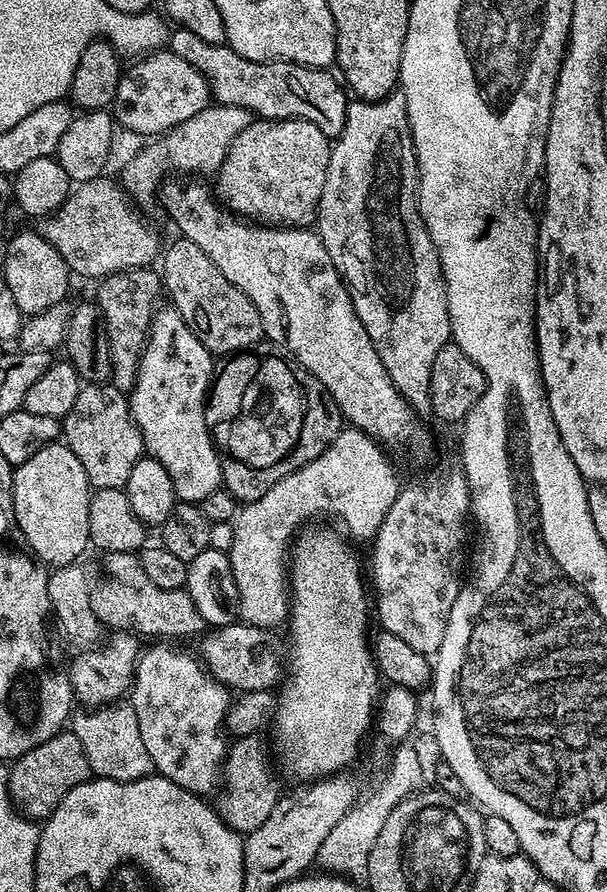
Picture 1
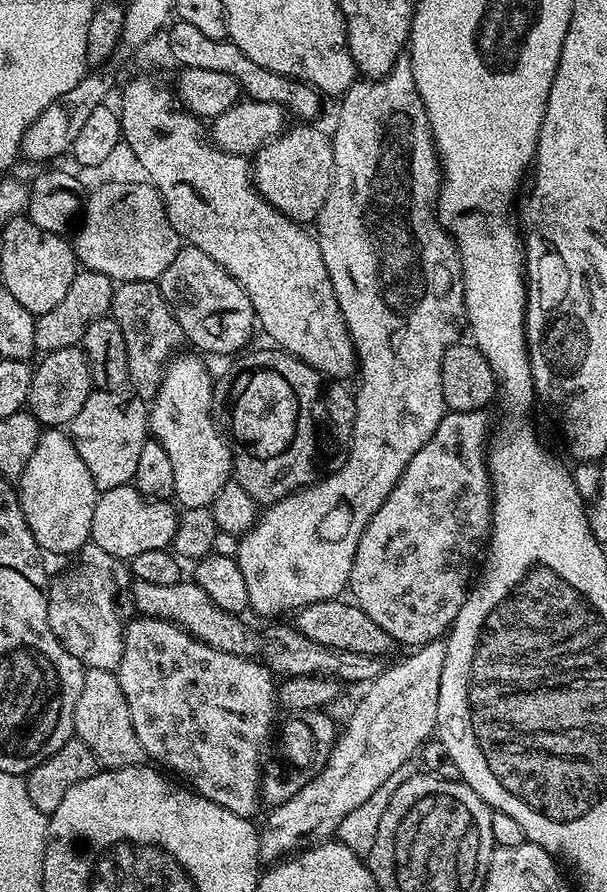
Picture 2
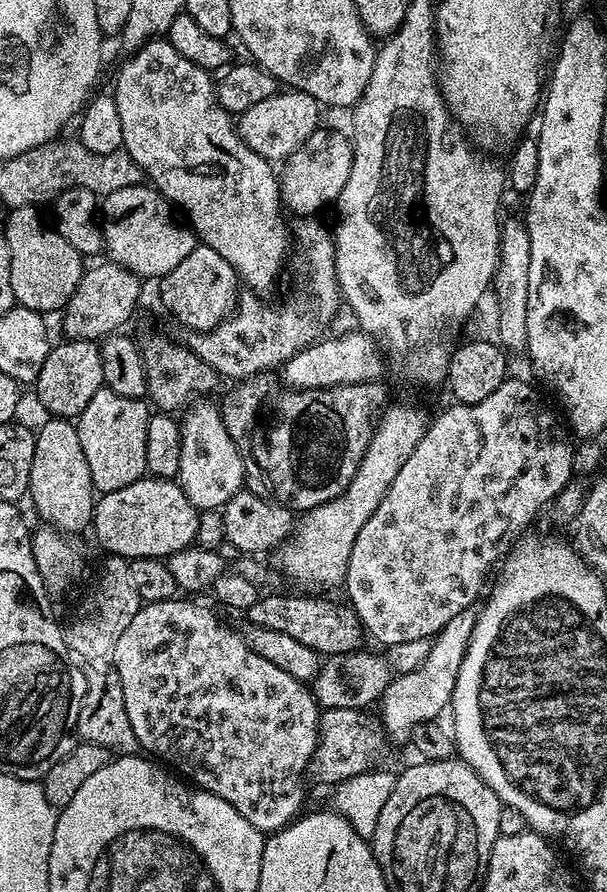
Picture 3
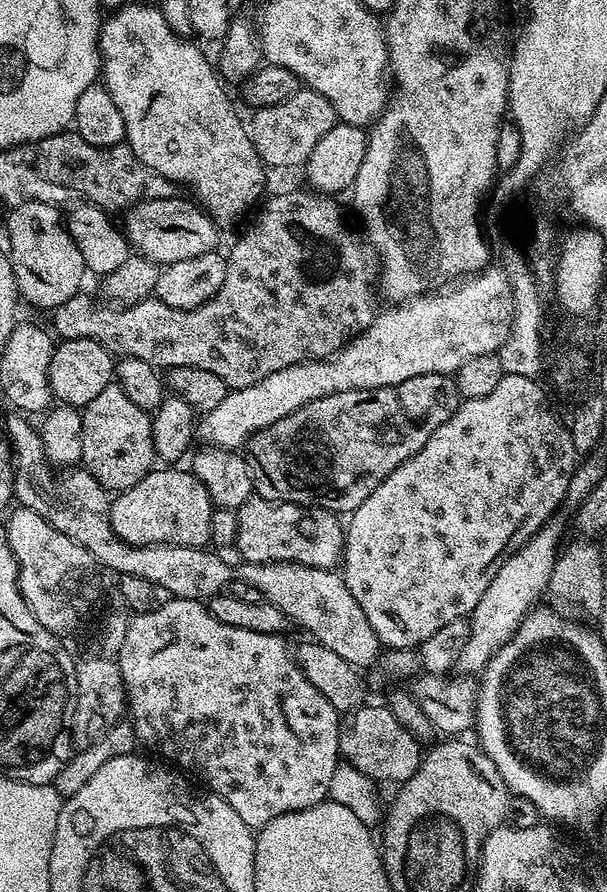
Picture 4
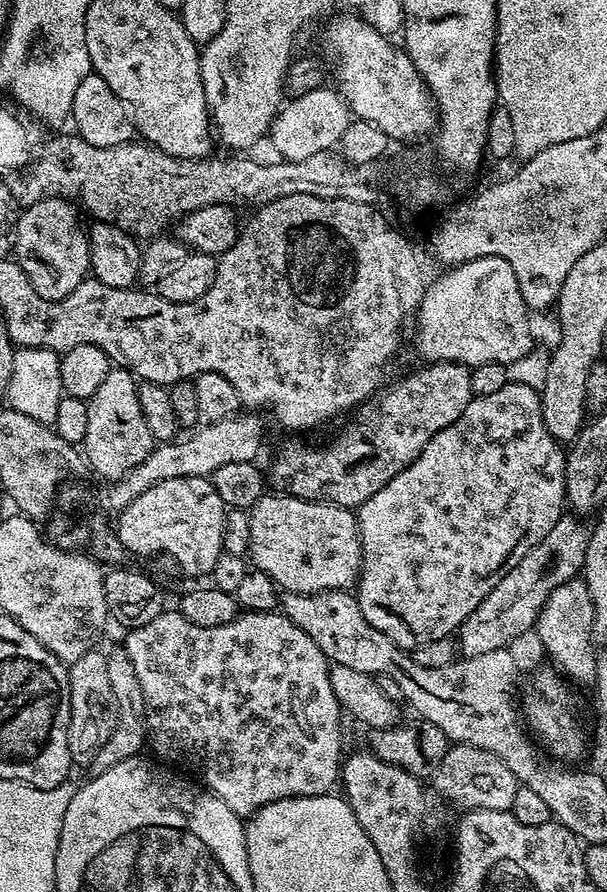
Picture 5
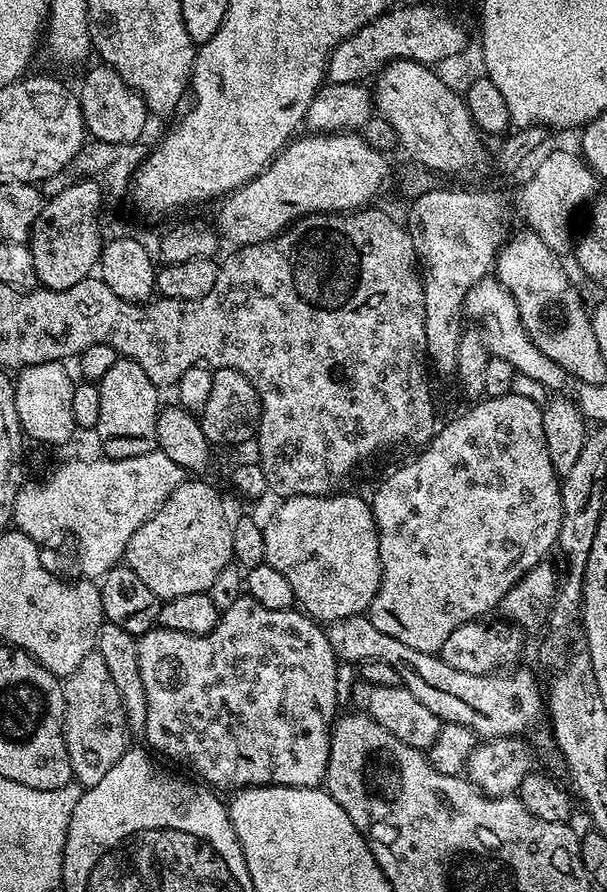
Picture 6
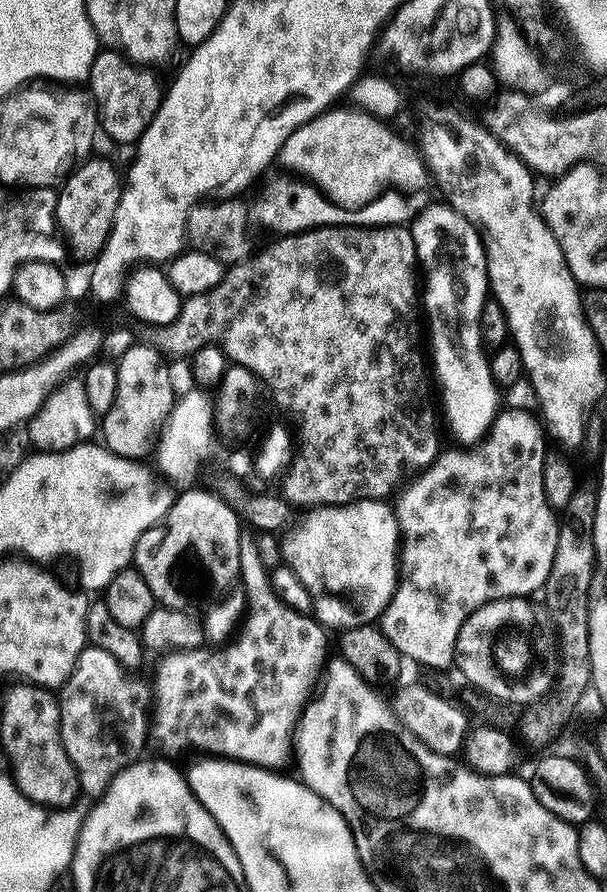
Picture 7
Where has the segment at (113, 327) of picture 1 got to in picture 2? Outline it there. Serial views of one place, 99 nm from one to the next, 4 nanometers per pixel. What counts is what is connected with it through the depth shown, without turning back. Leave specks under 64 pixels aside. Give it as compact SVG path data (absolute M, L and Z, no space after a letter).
M125 280L117 283L112 293L110 315L118 322L118 326L122 326L122 338L126 338L126 352L130 358L128 384L131 391L146 402L151 402L164 377L164 365L185 343L184 331L178 326L155 280Z

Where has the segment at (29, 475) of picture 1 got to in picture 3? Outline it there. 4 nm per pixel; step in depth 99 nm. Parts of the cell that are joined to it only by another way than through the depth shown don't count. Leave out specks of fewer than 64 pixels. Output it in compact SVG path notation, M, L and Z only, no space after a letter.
M48 418L36 432L34 466L30 466L28 496L45 525L65 534L87 529L94 511L94 489L90 478L90 466L86 466L86 454L82 454L82 442L78 442L78 430L68 418Z

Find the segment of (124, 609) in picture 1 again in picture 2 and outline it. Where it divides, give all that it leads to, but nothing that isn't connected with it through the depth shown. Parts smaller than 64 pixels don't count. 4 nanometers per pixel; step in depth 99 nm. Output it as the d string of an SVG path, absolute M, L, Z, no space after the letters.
M181 578L174 586L154 586L154 582L133 579L130 600L139 615L174 622L179 628L186 629L194 638L226 654L250 658L261 651L261 633L251 632L240 621L243 619L237 613L222 610L222 606L217 606L210 599L210 594L206 594L206 590L202 590L202 586L198 586L191 579Z

